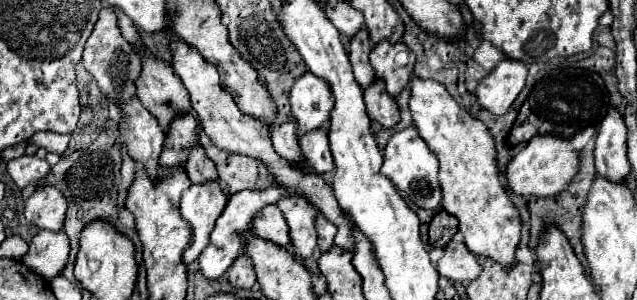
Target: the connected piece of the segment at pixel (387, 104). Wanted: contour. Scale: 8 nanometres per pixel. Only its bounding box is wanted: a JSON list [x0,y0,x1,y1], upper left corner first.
[365,78,399,128]

